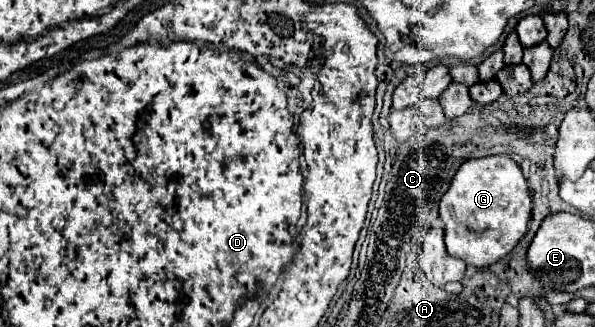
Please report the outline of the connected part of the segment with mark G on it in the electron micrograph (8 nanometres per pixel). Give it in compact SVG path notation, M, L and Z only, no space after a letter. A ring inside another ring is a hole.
M498 154L498 156L486 156L486 158L472 158L460 166L456 176L452 178L448 192L440 200L440 218L444 222L446 250L450 256L464 260L468 266L486 268L502 260L514 250L518 240L528 230L530 212L532 212L532 200L530 200L526 178L522 176L522 170L510 156Z

